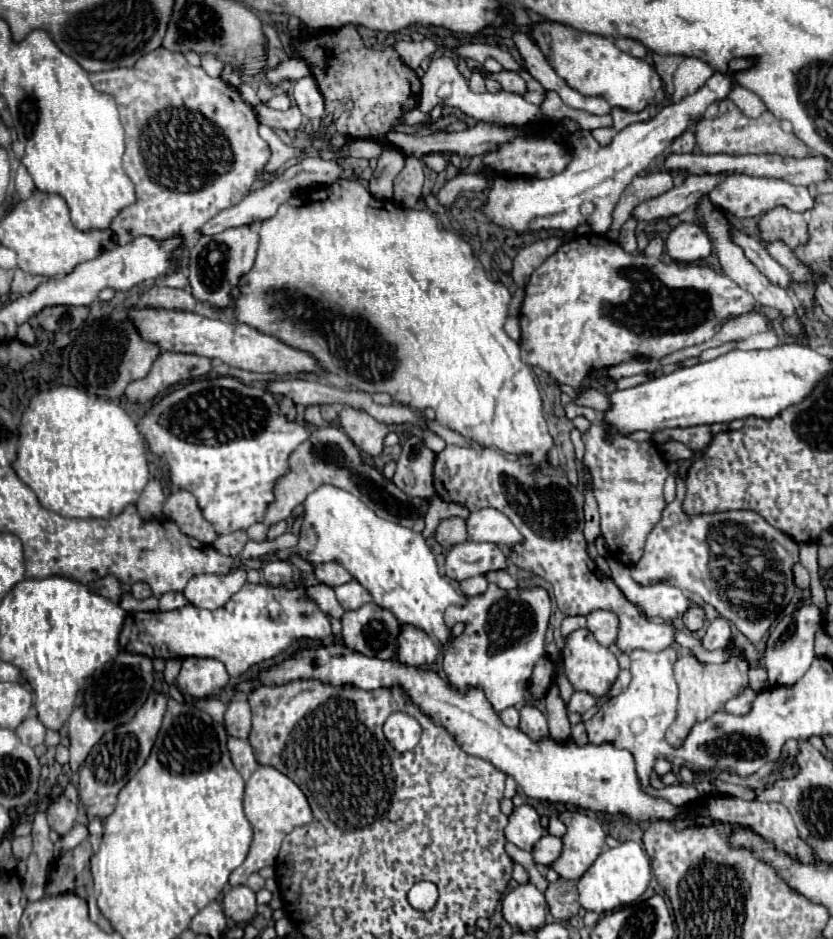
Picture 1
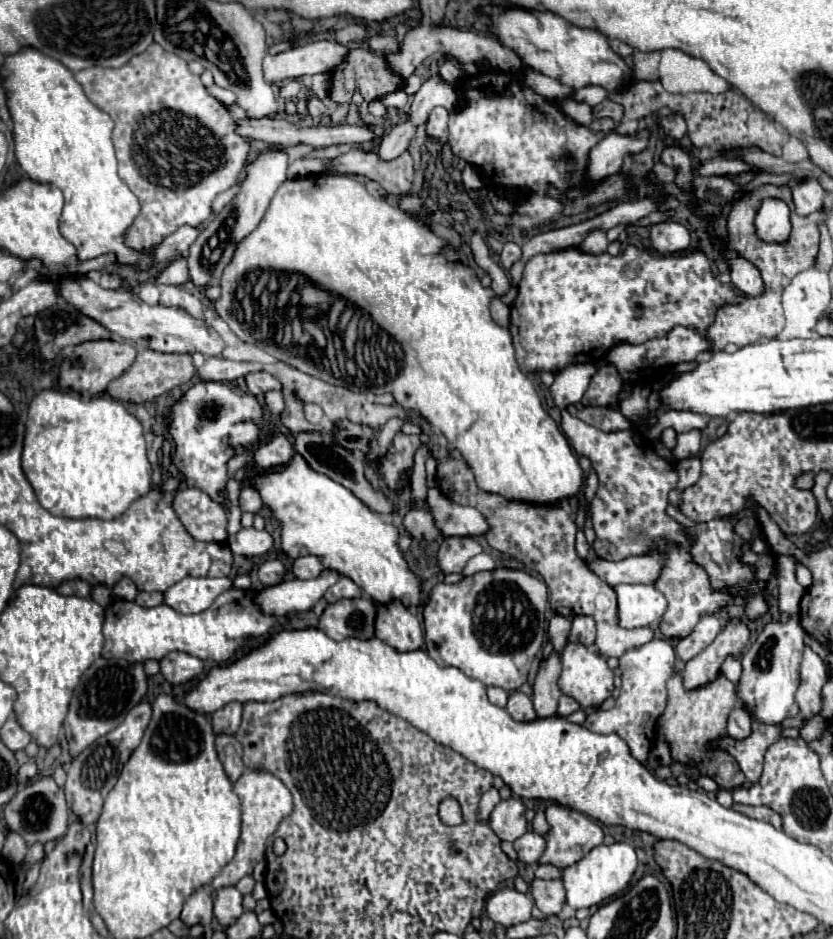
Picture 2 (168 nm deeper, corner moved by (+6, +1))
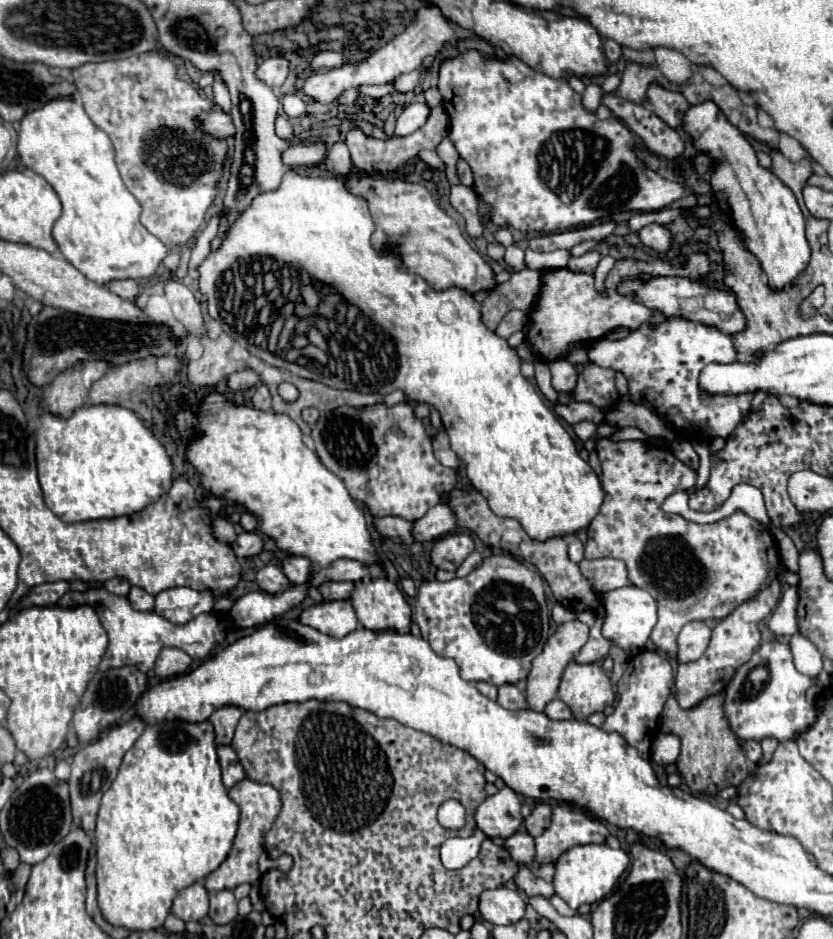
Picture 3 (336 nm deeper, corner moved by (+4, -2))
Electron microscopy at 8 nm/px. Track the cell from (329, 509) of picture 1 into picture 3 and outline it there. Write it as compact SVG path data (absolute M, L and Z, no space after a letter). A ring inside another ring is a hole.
M212 393L204 399L200 415L180 411L174 417L174 423L178 429L196 427L202 431L202 437L190 443L188 459L200 471L204 487L212 495L236 501L250 513L258 515L262 533L272 537L282 551L288 555L308 557L320 567L328 567L338 559L354 559L368 567L380 563L380 553L372 543L364 511L350 497L344 481L328 471L316 453L302 443L302 431L288 415L276 415L274 411L260 411L246 405L232 405L224 395Z

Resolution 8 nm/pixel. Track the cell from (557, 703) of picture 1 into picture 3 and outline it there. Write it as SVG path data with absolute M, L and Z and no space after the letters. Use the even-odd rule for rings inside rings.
M568 621L558 625L556 633L546 641L544 651L534 659L532 663L532 671L528 675L528 685L526 685L526 699L528 699L528 707L534 711L544 711L544 707L556 697L558 693L558 683L562 677L564 667L570 663L570 659L574 657L574 653L578 653L586 641L588 641L588 631L590 627L586 623L580 621Z

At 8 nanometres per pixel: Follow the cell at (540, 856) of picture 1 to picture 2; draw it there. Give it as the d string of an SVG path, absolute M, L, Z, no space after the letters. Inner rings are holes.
M526 832L524 836L514 840L514 850L518 854L518 860L524 864L536 864L544 848L546 848L544 836L534 834L534 832Z

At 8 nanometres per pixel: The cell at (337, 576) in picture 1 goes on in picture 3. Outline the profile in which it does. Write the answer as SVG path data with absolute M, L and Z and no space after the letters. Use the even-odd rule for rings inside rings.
M286 557L282 561L284 575L290 579L292 585L306 583L310 579L310 567L312 567L312 561L308 561L306 557Z

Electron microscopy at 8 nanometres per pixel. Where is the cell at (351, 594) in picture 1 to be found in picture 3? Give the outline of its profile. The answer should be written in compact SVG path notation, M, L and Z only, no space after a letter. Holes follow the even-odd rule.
M330 581L320 587L326 601L338 601L338 599L350 599L350 593L354 589L354 583L348 581Z

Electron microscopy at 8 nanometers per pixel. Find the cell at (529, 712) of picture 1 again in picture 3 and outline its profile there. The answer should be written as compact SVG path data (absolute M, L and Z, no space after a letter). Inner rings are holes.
M516 685L498 687L498 703L504 709L528 709L524 693Z

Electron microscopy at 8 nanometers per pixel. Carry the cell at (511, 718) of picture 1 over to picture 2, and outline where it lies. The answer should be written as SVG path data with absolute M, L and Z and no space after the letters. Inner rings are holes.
M490 686L488 688L488 698L490 698L490 702L494 702L496 706L506 706L506 700L508 700L508 692L506 690L502 690L502 688L494 688L494 686Z

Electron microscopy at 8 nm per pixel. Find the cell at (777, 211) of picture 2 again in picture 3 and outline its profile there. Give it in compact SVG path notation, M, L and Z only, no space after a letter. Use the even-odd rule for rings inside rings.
M704 101L700 105L690 107L688 113L684 115L684 129L692 135L698 151L716 159L714 173L712 173L712 189L722 189L722 197L726 199L726 205L730 207L734 225L740 231L744 245L760 259L762 269L768 275L768 285L774 289L782 289L784 285L792 283L792 279L800 271L804 271L810 261L810 247L804 237L804 215L796 203L794 193L770 169L764 169L758 165L752 145L746 141L746 137L734 125L730 125L726 121L722 111L712 101Z

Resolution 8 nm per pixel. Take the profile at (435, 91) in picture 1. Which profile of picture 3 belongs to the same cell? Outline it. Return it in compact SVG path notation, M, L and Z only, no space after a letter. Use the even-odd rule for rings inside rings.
M410 103L410 105L402 111L402 115L398 117L394 135L396 135L396 137L412 135L414 131L418 131L418 129L428 121L428 115L430 115L428 103Z

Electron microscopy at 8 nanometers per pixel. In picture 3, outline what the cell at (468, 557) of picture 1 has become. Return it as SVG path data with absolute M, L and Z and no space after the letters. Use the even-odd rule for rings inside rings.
M466 533L440 537L432 549L432 563L444 571L456 571L458 565L474 551L474 541Z

